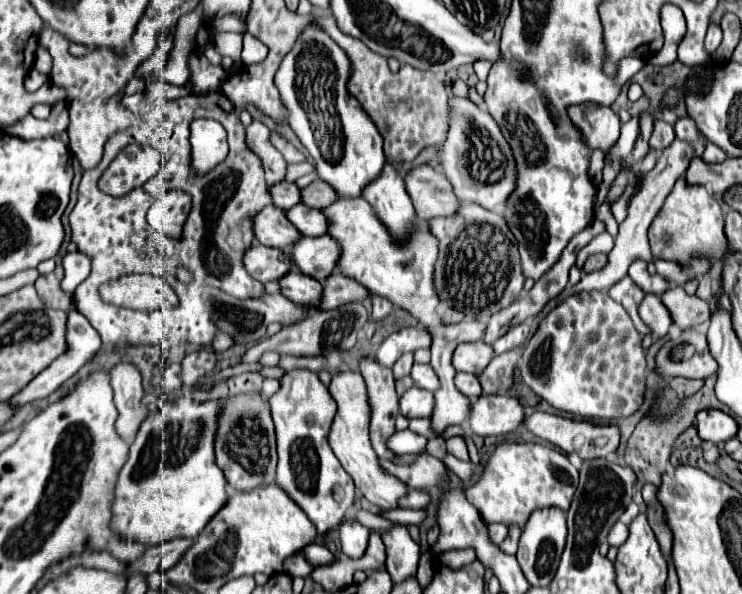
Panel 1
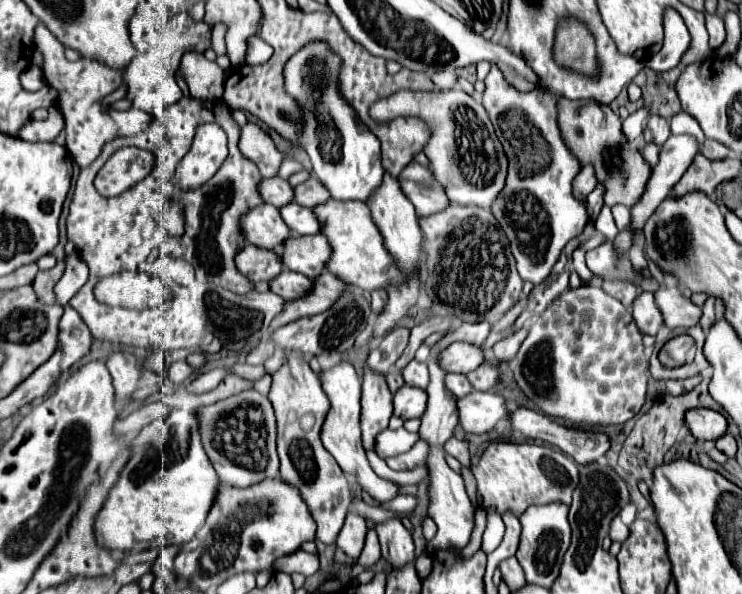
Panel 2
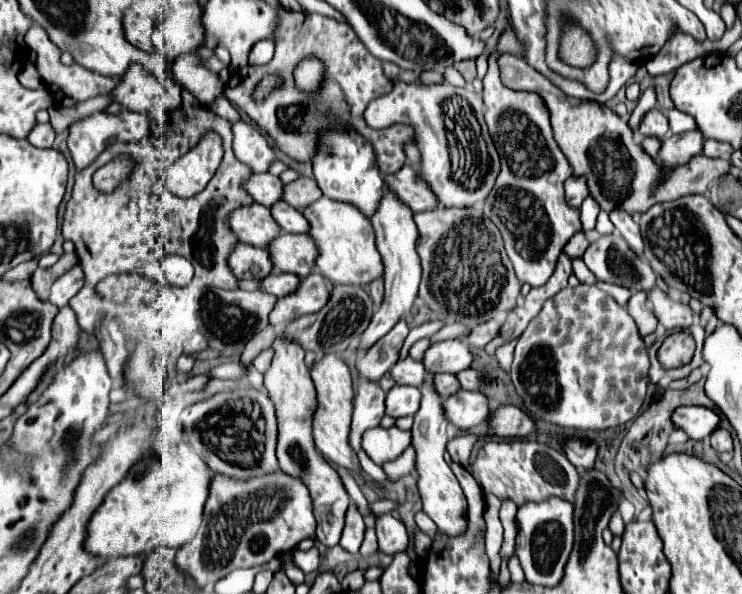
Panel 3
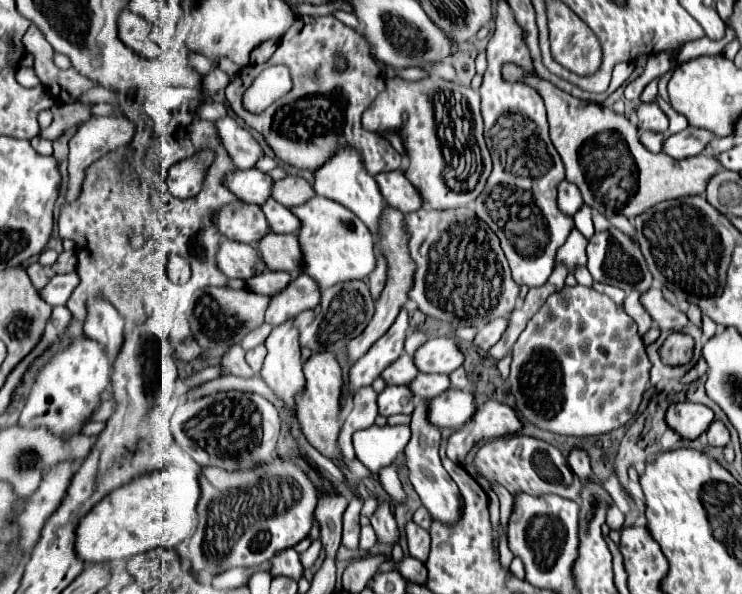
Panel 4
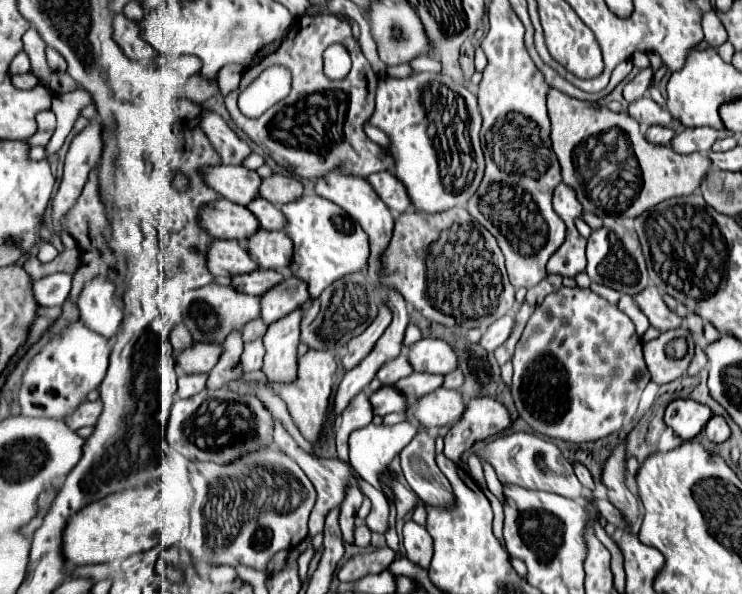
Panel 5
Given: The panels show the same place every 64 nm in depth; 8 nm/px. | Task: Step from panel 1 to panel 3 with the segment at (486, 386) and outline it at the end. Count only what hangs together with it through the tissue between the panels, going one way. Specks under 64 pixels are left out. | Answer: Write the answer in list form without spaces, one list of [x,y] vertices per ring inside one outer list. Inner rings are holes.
[[[462,370],[462,372],[458,372],[456,374],[456,378],[458,378],[458,382],[460,382],[460,388],[462,390],[476,390],[478,386],[480,386],[480,382],[484,380],[484,376],[480,374],[480,372],[476,372],[476,370]]]

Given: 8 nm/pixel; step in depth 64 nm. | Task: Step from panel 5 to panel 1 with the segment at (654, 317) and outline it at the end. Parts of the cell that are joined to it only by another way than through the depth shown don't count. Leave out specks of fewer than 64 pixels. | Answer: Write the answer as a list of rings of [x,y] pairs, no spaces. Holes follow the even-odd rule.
[[[670,286],[660,296],[660,300],[668,308],[672,316],[672,324],[680,326],[682,330],[700,326],[702,322],[710,320],[708,302],[700,300],[698,296],[688,296],[682,286]]]

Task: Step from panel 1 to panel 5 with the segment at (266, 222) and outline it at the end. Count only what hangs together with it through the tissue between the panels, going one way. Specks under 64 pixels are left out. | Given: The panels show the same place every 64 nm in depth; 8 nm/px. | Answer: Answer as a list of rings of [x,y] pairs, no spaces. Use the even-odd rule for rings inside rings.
[[[216,200],[208,202],[198,210],[198,224],[212,238],[226,240],[246,240],[248,234],[258,230],[258,220],[246,206],[238,206],[234,202]]]

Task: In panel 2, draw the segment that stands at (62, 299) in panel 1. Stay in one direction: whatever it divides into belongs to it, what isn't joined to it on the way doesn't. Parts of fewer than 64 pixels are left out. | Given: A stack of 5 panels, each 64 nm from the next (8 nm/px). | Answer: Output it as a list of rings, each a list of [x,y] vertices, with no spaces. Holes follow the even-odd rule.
[[[60,260],[52,270],[40,270],[36,274],[32,286],[34,286],[34,292],[36,292],[38,300],[42,300],[44,304],[56,304],[52,290],[54,290],[54,284],[62,278],[64,270],[66,270],[66,262]]]

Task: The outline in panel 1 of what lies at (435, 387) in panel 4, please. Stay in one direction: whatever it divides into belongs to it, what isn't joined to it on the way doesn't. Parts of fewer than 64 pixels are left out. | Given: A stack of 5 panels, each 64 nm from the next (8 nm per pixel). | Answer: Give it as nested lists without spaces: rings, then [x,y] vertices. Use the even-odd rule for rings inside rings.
[[[458,372],[456,376],[454,376],[454,386],[464,394],[464,396],[468,396],[470,400],[476,396],[480,396],[482,394],[482,390],[478,388],[478,378],[474,376],[474,374],[466,374],[466,372]]]

